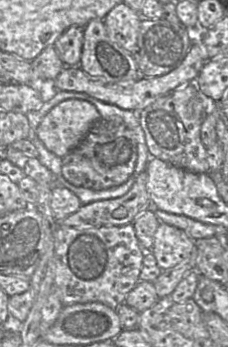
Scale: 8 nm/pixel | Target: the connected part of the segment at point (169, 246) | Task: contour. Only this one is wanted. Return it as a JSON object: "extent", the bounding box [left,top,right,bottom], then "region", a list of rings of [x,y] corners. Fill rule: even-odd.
{"extent":[149,222,196,271],"region":[[[161,222],[149,252],[154,255],[160,269],[165,271],[187,259],[195,249],[196,241],[184,231]]]}

